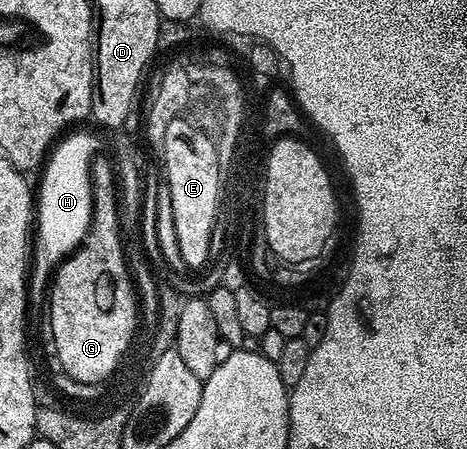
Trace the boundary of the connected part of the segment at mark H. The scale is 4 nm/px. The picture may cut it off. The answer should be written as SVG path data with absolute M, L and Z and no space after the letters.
M72 133L62 136L52 146L43 165L45 174L41 177L41 193L39 189L35 197L35 240L31 245L31 268L27 273L27 301L30 306L46 304L47 290L50 288L53 274L57 272L58 265L81 246L93 218L91 166L98 152L97 141L89 133Z

